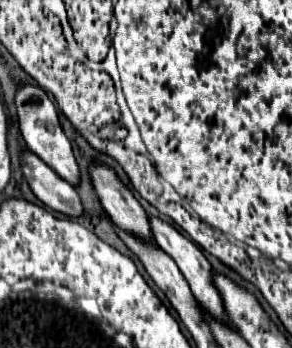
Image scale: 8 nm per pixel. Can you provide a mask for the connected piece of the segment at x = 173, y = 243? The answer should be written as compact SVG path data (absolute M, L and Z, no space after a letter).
M148 215L148 219L150 219L150 227L152 227L152 231L154 231L154 241L156 241L156 245L158 245L162 251L166 251L166 253L176 261L178 269L182 271L182 275L184 275L186 281L190 283L190 289L194 291L194 295L196 295L196 299L202 303L202 307L206 307L208 313L216 315L220 321L226 323L228 317L226 317L226 313L224 313L222 299L220 299L218 291L216 291L214 285L212 285L212 267L210 267L210 263L206 261L202 249L200 249L196 243L192 243L188 237L184 237L178 229L174 229L170 223L166 223L166 221L162 221L162 219L154 217L154 215Z

